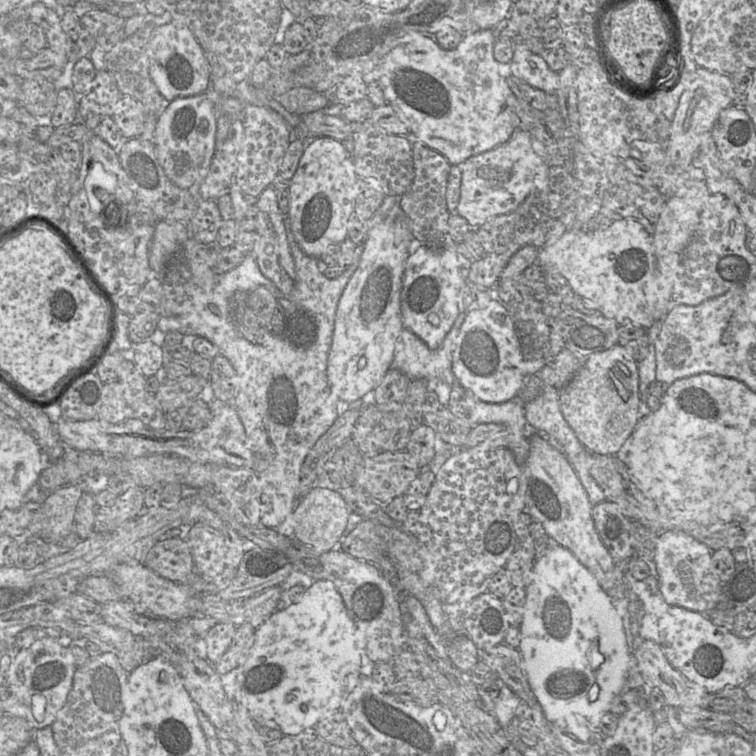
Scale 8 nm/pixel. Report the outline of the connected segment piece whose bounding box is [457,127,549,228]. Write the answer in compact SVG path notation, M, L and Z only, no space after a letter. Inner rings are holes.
M519 127L506 143L490 151L471 156L461 164L462 177L457 214L465 218L471 228L478 228L497 215L514 211L534 190L538 179L545 176L548 168L545 161L533 150L530 133Z

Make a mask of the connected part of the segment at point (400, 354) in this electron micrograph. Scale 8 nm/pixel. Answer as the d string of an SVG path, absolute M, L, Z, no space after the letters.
M466 312L458 315L437 349L429 348L413 332L403 328L395 345L391 367L400 370L411 380L441 380L449 386L460 385L452 371L452 355L465 316Z

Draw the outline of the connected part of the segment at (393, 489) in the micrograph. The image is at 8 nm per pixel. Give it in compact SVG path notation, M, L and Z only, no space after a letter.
M406 450L383 452L373 457L365 456L355 467L355 484L373 499L388 505L393 499L406 493L420 472L417 461Z

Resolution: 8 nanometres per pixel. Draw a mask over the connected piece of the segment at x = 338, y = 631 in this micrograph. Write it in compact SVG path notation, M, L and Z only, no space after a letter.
M325 579L316 580L308 587L299 602L292 603L283 610L275 610L259 627L256 628L250 646L237 666L234 700L243 705L253 721L257 725L267 726L282 732L284 735L298 735L305 729L316 726L321 720L334 712L340 711L346 694L345 679L349 674L360 673L362 676L371 676L372 667L365 664L365 635L360 631L351 617L343 602L342 596L335 585Z

